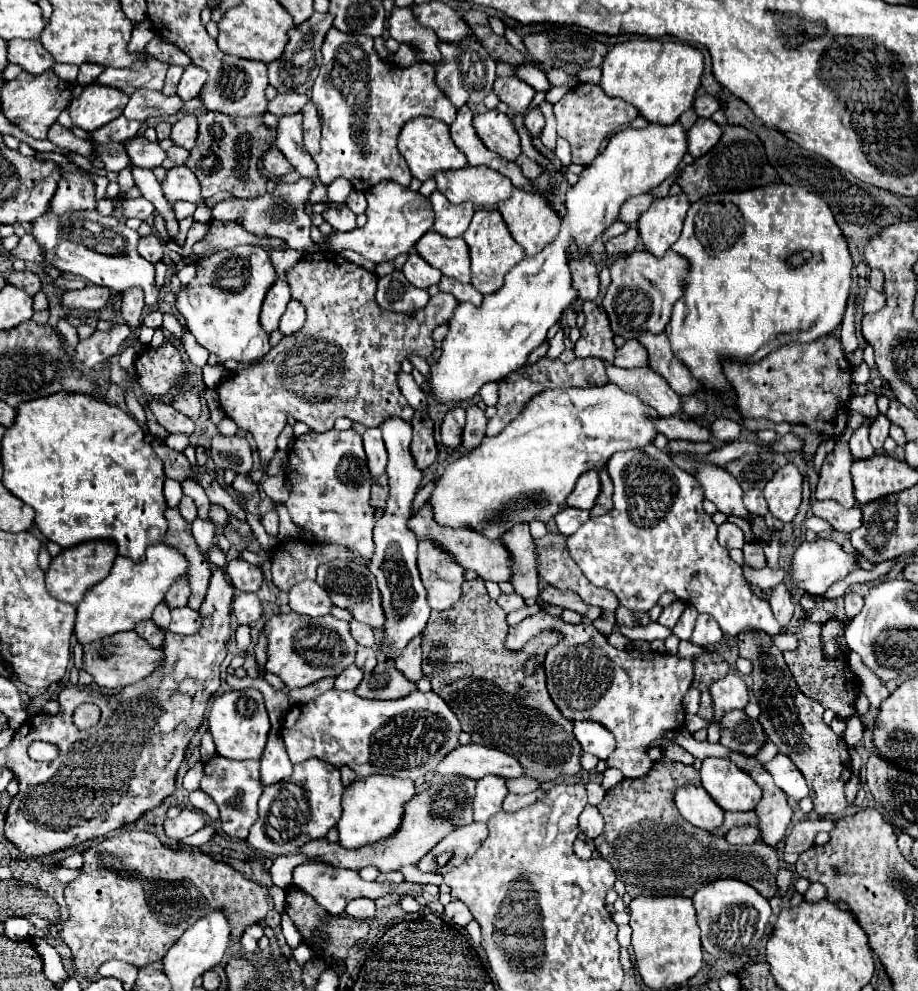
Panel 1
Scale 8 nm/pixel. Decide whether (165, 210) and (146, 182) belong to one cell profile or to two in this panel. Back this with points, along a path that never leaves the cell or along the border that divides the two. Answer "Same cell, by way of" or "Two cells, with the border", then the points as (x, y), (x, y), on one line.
Same cell, by way of (156, 196)

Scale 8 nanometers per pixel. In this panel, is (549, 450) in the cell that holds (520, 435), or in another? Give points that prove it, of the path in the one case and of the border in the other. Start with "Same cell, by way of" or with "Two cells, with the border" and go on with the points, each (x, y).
Same cell, by way of (533, 442)

